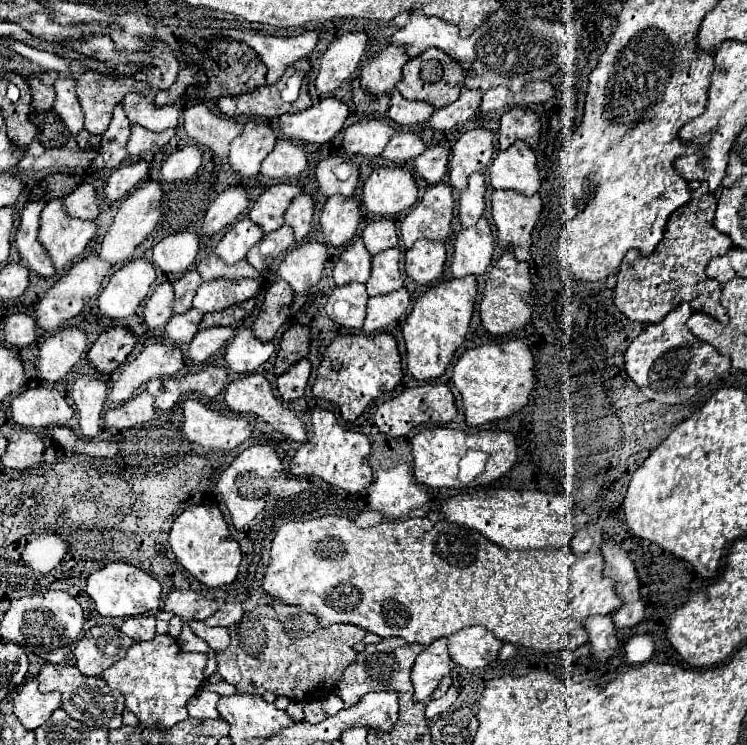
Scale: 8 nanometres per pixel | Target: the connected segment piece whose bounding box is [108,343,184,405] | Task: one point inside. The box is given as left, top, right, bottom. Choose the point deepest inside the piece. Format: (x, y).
(160, 360)

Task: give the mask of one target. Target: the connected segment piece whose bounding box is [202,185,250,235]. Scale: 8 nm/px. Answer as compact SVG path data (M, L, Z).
M240 185L228 187L226 191L222 191L218 195L218 199L206 211L202 233L212 235L212 233L222 231L224 227L232 225L246 211L248 203L250 203L250 199L248 199L248 193L244 191L244 187L240 187Z

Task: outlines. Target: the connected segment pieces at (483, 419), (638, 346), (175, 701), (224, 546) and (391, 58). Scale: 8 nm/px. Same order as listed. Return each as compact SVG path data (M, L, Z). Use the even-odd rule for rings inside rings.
M506 341L502 345L480 345L468 349L454 365L452 381L462 395L462 405L468 425L484 425L520 411L534 389L534 357L520 341Z
M680 305L662 323L648 325L624 353L628 377L638 385L640 393L650 401L668 401L668 405L686 403L696 391L708 385L714 377L730 369L728 357L720 357L712 345L692 335L686 321L692 315L690 305Z
M156 635L152 641L134 643L126 657L108 667L102 677L112 689L124 693L126 707L138 717L140 723L160 723L168 729L174 723L188 719L186 703L192 695L196 695L200 683L204 681L204 665L204 653L186 653L170 635Z
M216 505L188 507L170 529L170 545L178 563L182 563L200 583L208 587L228 585L238 575L238 565L242 559L240 547L232 539L228 525Z
M388 45L362 67L360 81L364 89L370 89L370 93L392 93L402 77L406 61L410 61L410 57L406 55L404 45Z

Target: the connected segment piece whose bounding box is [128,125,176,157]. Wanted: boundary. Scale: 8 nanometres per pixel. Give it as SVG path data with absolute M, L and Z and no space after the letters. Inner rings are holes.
M132 125L132 137L130 137L130 141L128 141L130 157L144 155L146 151L154 149L154 145L156 145L156 147L166 145L166 143L174 137L174 133L176 133L174 129L154 133L154 131L148 131L148 129L142 127L142 125Z

